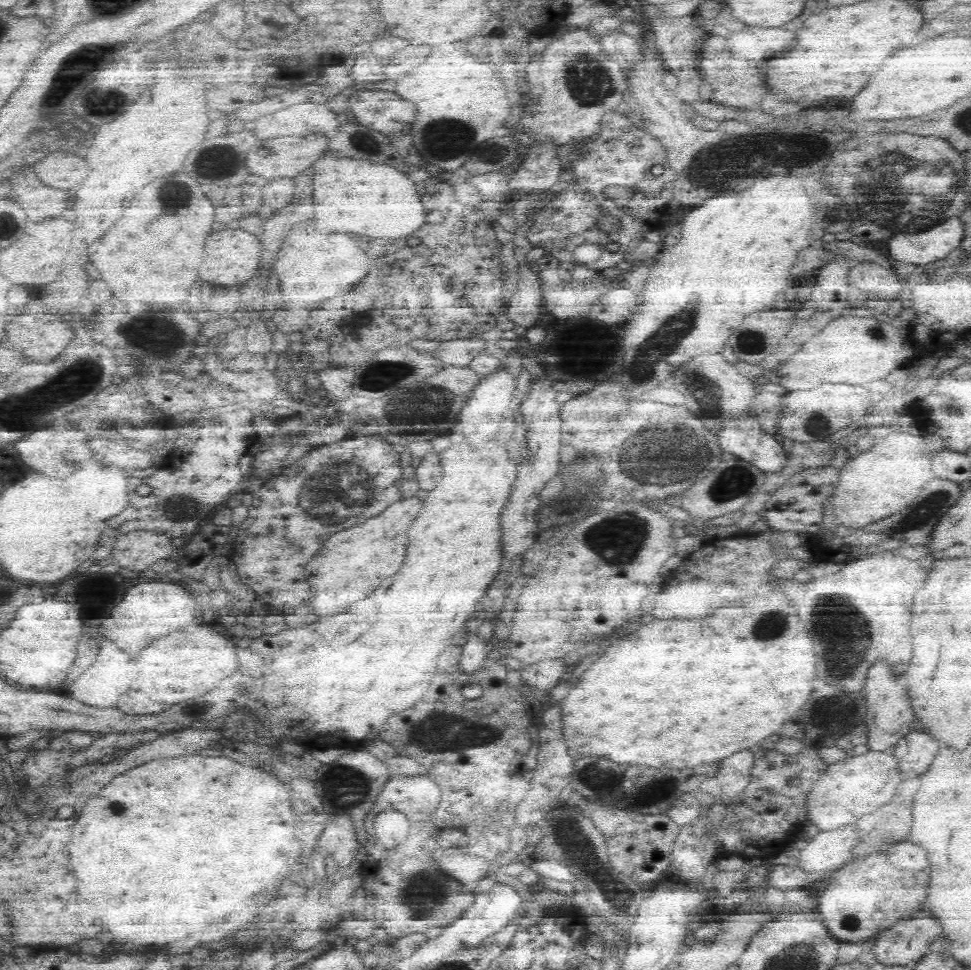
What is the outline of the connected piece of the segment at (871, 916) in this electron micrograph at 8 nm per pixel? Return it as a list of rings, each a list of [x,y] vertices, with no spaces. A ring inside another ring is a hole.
[[[908,840],[892,842],[882,850],[876,850],[866,856],[858,856],[844,863],[840,868],[834,869],[831,878],[824,885],[822,894],[818,896],[818,912],[829,927],[830,933],[838,939],[862,942],[864,939],[874,938],[878,932],[886,930],[892,920],[910,914],[918,908],[928,888],[928,874],[930,874],[928,854],[920,844]]]

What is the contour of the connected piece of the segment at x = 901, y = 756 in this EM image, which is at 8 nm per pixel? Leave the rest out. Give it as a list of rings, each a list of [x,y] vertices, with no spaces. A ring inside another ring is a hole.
[[[910,728],[908,734],[902,736],[902,740],[898,740],[894,746],[894,754],[902,762],[900,770],[908,774],[924,772],[930,766],[926,762],[932,762],[936,750],[938,750],[938,740],[928,732],[928,728],[924,730]],[[906,762],[918,762],[918,764],[906,764]]]

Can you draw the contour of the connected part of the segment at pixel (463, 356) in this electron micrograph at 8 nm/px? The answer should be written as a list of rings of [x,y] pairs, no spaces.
[[[477,336],[474,338],[458,338],[458,340],[442,340],[438,342],[436,350],[432,352],[436,360],[444,365],[466,367],[467,364],[476,358],[480,350],[484,351],[486,344]]]

